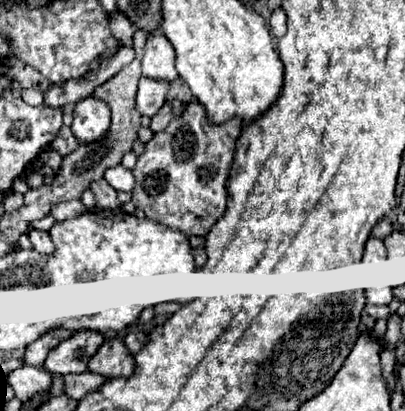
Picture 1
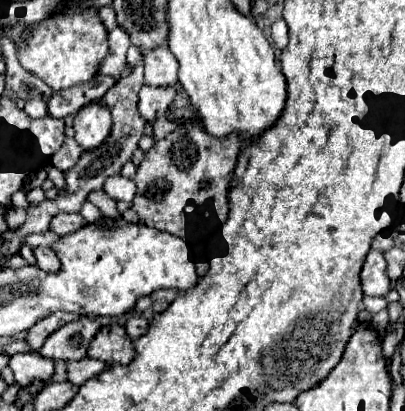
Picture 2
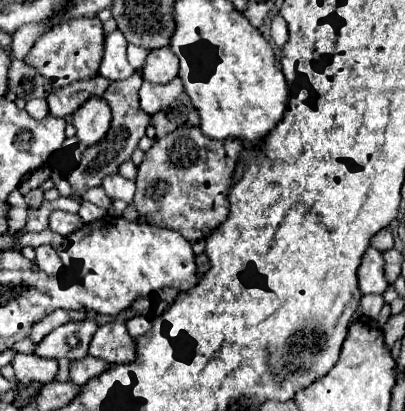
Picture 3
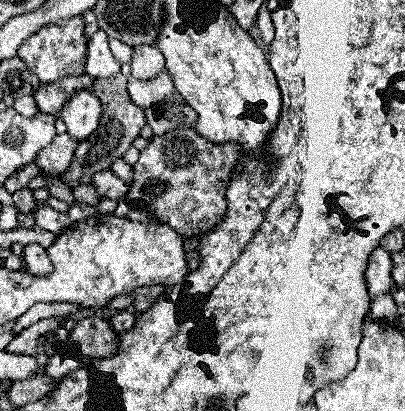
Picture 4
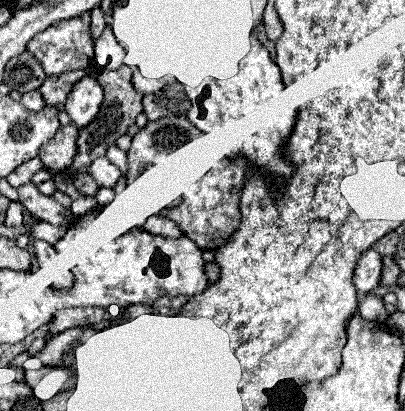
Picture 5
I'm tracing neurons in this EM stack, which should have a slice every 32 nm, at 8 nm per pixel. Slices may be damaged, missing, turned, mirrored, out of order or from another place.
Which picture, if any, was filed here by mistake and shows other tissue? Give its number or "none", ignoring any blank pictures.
none

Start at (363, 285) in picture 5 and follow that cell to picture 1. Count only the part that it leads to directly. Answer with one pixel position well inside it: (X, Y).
(379, 292)

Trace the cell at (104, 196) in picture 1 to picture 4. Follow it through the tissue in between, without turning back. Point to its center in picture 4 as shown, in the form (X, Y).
(83, 192)

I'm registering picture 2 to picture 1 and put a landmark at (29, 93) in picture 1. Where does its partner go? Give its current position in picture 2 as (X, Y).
(30, 105)

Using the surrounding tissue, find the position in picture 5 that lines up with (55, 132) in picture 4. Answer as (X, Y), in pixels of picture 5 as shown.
(59, 125)

